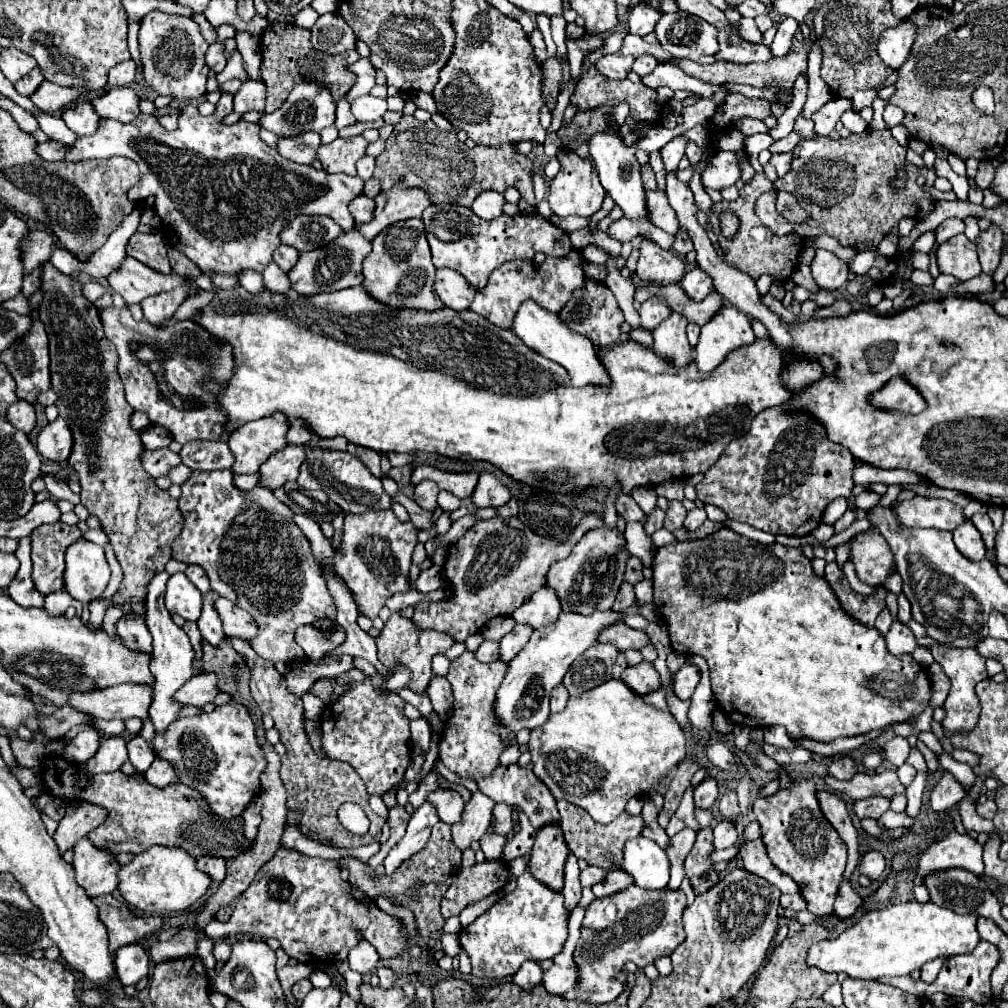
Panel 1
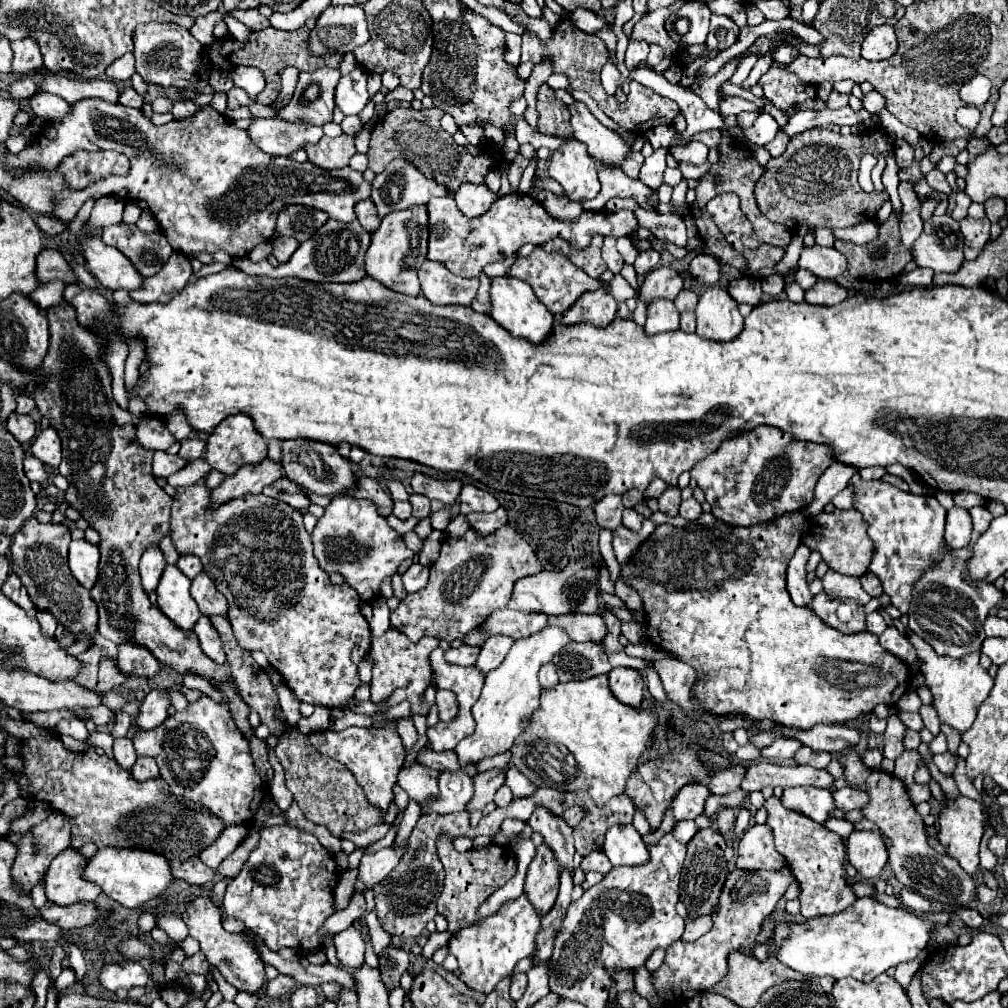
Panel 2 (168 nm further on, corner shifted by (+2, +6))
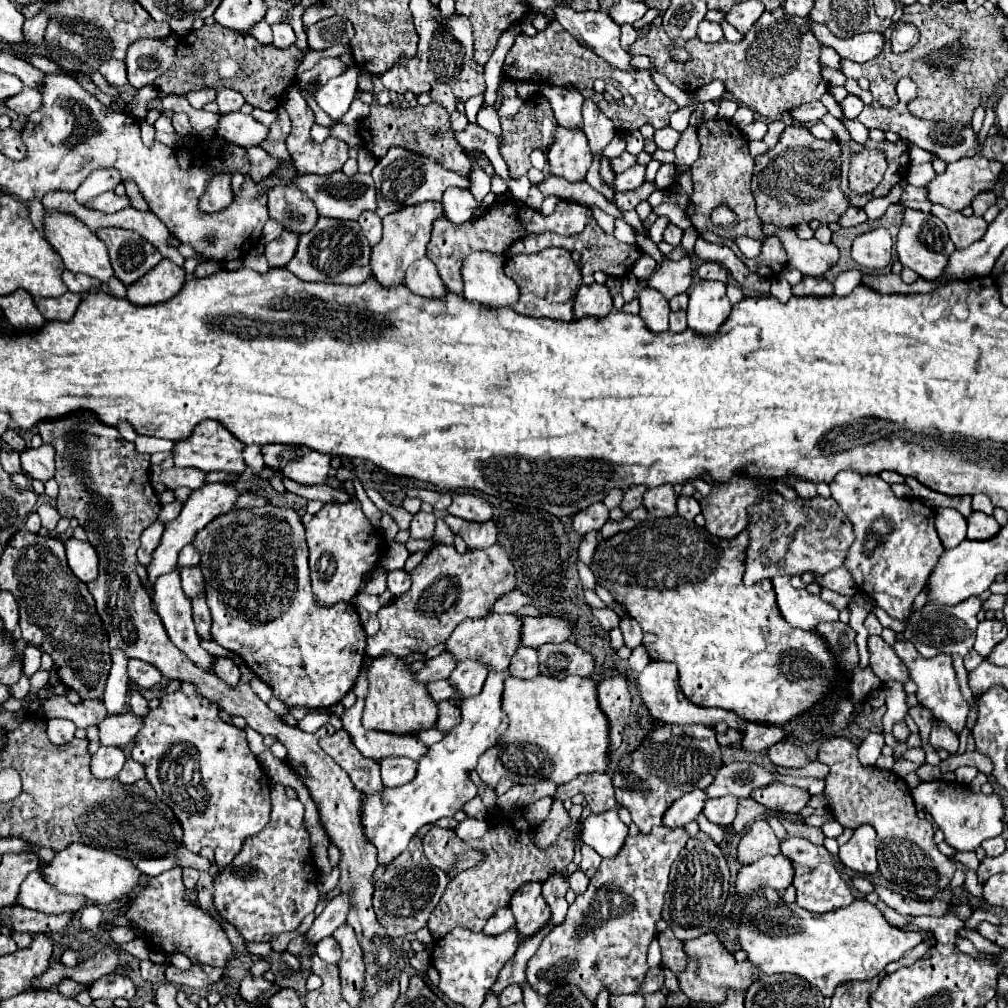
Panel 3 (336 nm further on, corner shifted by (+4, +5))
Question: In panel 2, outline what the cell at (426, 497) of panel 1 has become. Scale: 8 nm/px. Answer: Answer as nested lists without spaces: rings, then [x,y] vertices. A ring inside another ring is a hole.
[[[412,494],[410,496],[410,504],[412,504],[412,516],[422,520],[422,518],[428,518],[430,514],[430,500],[426,496],[420,496],[420,494]]]

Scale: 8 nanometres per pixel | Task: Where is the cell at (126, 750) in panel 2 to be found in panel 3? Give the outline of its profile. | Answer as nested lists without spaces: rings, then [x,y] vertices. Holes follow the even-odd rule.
[[[100,747],[98,753],[92,755],[92,773],[100,779],[118,777],[126,761],[126,755],[120,747]]]

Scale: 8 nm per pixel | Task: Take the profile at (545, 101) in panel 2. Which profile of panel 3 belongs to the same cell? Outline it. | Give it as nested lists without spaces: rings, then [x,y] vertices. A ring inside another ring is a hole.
[[[540,93],[526,99],[524,105],[520,107],[518,115],[514,115],[512,119],[500,119],[500,121],[502,121],[502,131],[504,131],[504,145],[500,147],[500,153],[502,153],[504,161],[508,163],[510,175],[514,179],[518,179],[518,177],[528,173],[528,169],[524,169],[524,165],[530,163],[528,157],[534,149],[548,151],[550,143],[554,141],[554,131],[558,129],[558,121],[554,119],[554,113],[552,113],[552,107],[550,107],[548,99]]]

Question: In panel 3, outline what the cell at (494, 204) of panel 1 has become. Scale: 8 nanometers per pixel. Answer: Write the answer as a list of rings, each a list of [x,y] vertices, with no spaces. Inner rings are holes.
[[[448,187],[444,197],[442,197],[442,207],[444,207],[446,217],[452,223],[464,223],[464,221],[470,221],[474,217],[476,209],[480,209],[482,203],[478,203],[474,199],[470,189]]]

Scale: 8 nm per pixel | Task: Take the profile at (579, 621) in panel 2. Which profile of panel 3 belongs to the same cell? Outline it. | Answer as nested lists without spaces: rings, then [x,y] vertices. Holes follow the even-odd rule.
[[[522,617],[522,645],[538,649],[544,643],[562,643],[572,637],[572,619],[566,617]]]

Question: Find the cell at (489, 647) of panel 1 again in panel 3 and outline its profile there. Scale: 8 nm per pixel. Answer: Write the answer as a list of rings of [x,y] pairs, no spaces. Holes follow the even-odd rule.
[[[444,651],[438,657],[428,659],[426,665],[424,665],[424,669],[420,669],[416,673],[416,679],[418,681],[424,681],[424,683],[438,681],[438,679],[448,679],[448,675],[454,671],[454,667],[456,667],[454,655],[450,655],[450,653]]]

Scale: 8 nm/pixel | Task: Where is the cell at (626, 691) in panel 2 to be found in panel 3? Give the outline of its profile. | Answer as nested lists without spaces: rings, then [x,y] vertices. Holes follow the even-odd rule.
[[[622,675],[604,679],[598,685],[598,697],[604,713],[608,713],[608,719],[612,719],[612,749],[616,749],[622,743],[622,731],[630,717],[632,695],[628,689],[628,679]]]

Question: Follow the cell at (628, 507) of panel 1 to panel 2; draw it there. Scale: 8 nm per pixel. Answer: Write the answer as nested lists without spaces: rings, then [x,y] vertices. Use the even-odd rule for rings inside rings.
[[[610,494],[606,498],[602,498],[596,506],[594,506],[594,514],[596,514],[596,524],[600,528],[606,530],[616,530],[622,524],[622,498],[616,494]]]

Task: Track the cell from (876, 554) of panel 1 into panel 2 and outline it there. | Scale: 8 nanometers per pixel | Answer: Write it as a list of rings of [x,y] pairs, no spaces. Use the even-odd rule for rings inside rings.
[[[854,508],[834,510],[830,514],[820,512],[816,516],[808,516],[806,524],[802,528],[800,544],[810,548],[810,552],[820,552],[822,560],[834,572],[846,574],[846,576],[856,576],[856,578],[860,578],[862,574],[868,572],[868,564],[870,564],[872,552],[874,552],[874,544],[866,534],[866,522],[864,522],[862,514],[858,514]]]

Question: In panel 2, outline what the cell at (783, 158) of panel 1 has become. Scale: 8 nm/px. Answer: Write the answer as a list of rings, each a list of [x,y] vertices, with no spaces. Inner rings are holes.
[[[778,130],[776,138],[770,144],[766,144],[766,150],[770,152],[770,156],[776,158],[776,156],[780,156],[786,150],[786,144],[788,144],[788,136],[782,130]]]

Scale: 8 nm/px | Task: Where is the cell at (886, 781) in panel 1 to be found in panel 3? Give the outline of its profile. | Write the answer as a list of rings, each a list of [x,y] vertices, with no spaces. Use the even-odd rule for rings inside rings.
[[[746,761],[730,763],[724,765],[724,769],[720,769],[716,781],[706,789],[706,793],[708,797],[726,797],[726,795],[748,797],[754,789],[766,787],[774,781],[776,781],[774,773],[762,765]]]

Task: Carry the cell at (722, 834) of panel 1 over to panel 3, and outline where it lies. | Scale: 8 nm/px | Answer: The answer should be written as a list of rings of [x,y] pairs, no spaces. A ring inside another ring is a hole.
[[[736,797],[708,799],[702,813],[716,825],[732,825],[736,817]]]

